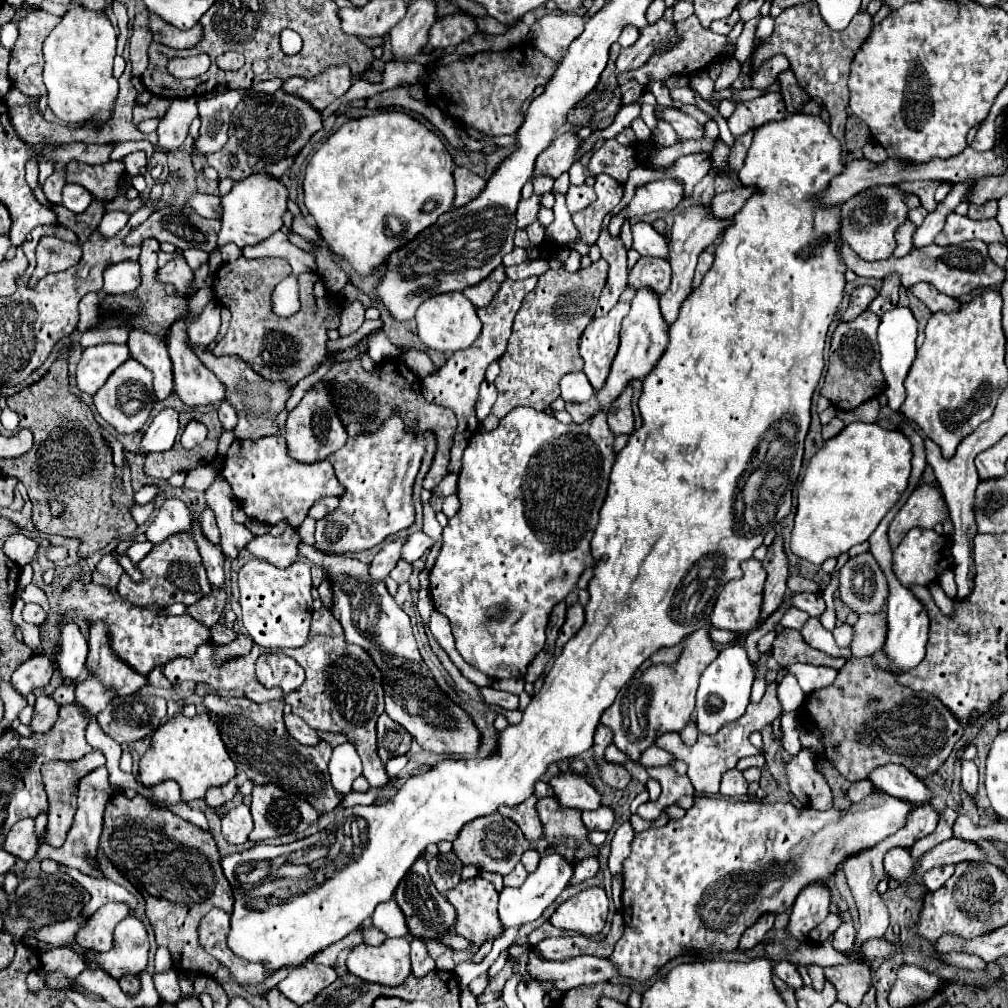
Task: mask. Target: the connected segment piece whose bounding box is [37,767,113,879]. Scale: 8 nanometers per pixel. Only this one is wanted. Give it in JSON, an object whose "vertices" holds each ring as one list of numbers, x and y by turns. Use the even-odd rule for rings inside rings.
{"vertices":[[103,767,103,769,95,769,95,771,91,771,91,773,87,773,85,777,79,779,79,785,77,785,79,787,79,809,75,813,73,827,69,829,63,847,55,849,55,847,51,847,47,843,41,843,39,845,39,853,37,853,39,859,49,857,49,859,53,859,53,861,57,861,57,863,61,863,65,867,75,867,75,869,79,869,85,875,91,875,91,877,97,877,97,879,105,879,103,871,99,871,91,863,91,859,97,857,97,843,99,843,99,835,101,835,101,829,103,829,105,803,113,794,108,778,108,771]]}

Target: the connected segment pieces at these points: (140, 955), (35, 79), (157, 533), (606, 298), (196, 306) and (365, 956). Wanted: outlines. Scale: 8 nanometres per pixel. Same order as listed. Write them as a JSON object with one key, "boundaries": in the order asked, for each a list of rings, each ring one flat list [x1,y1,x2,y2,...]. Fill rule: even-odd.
{"boundaries":[[[135,915,125,917,115,929,115,945,107,953,85,949,85,959,95,963,111,977,139,975,147,967,149,957,149,935,141,919]],[[33,11,19,21,19,37,11,49,9,79,27,97,47,93,43,85,43,55,41,43,61,19,45,11]],[[167,499,161,505,155,521,145,531,145,535,151,543,157,545,157,543,163,543,165,539,169,539,171,535,189,533,191,529,193,529,193,515,185,507,185,503,181,499]],[[603,229,597,245,601,249,601,257,609,263,609,279,607,279,607,285,605,285,601,297,599,297,599,305,597,305,593,319,599,319,605,313,609,313,611,307,617,305,619,295,627,287,627,251,623,249,621,239,611,237,607,233,607,229]],[[211,288,199,290,194,296,187,297,187,317,175,321,167,333,165,333,165,341,169,347,169,355,173,361,173,377,175,377,175,393,181,397,181,401,185,401,189,407,197,407,197,405,209,405,209,403,217,403,225,399,225,385,201,363,201,359,195,355,195,351,189,345,189,325,195,321,195,317,199,317,199,313,205,309,205,305,212,299]],[[385,939,381,945,357,945,347,957,349,973,379,985,401,985,411,975,409,939]]]}

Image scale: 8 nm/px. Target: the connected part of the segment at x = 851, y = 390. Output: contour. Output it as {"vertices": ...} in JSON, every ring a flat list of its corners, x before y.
{"vertices":[[865,311,855,321,839,323,831,337,831,353,829,353,829,369,825,377,825,385,821,387,821,395,825,395,837,409,855,409,871,397,877,397,885,391,885,377,879,365,881,353,877,343,879,317]]}

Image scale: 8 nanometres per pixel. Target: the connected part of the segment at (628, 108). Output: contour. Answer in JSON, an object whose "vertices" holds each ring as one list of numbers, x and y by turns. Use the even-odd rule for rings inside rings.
{"vertices":[[639,102,630,103,619,109,613,123,603,131,596,131,591,134,589,139,585,139,585,143,579,149,579,157,575,160,577,162,587,151,593,149,595,141,608,140,615,138,625,127,630,126,633,119,640,115,641,104]]}

